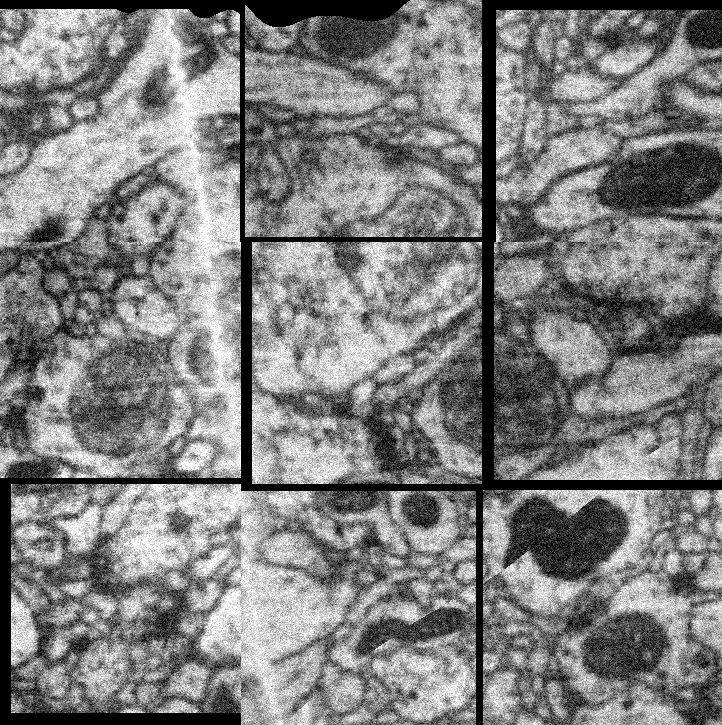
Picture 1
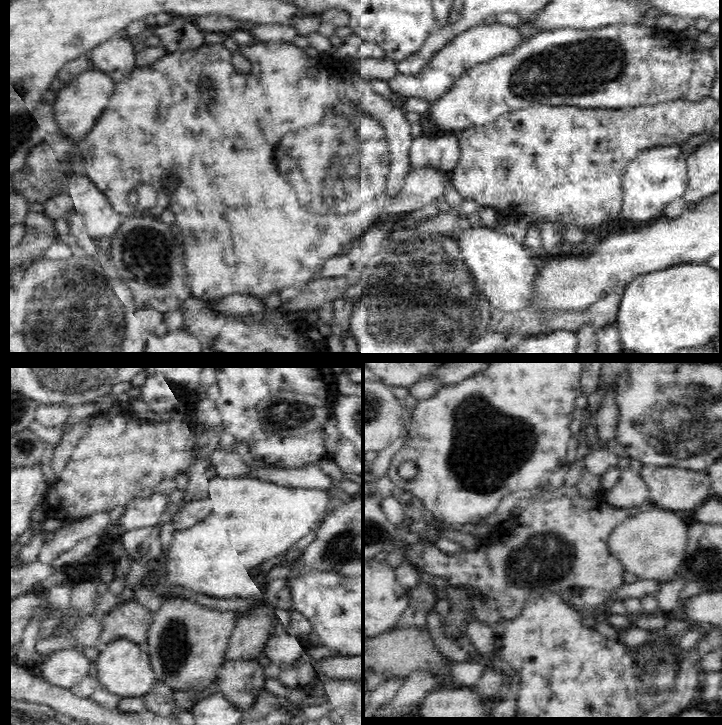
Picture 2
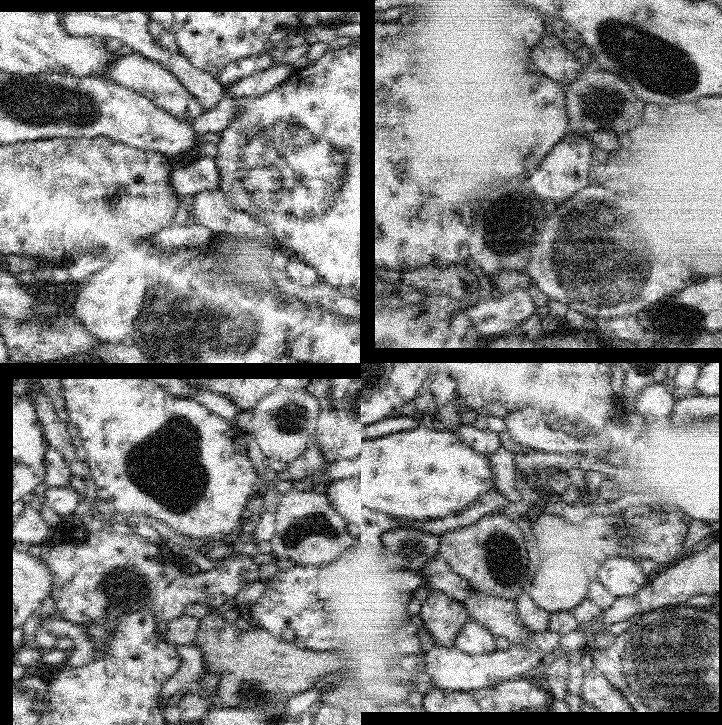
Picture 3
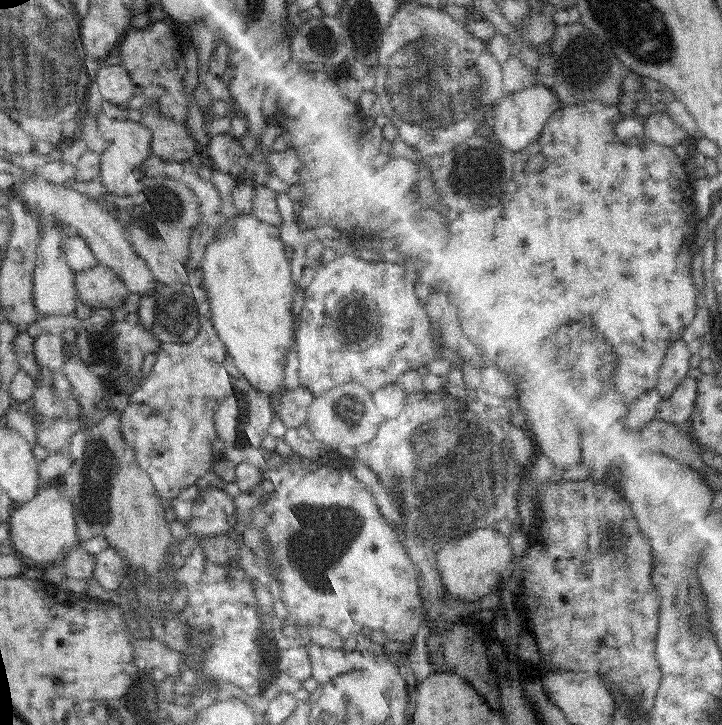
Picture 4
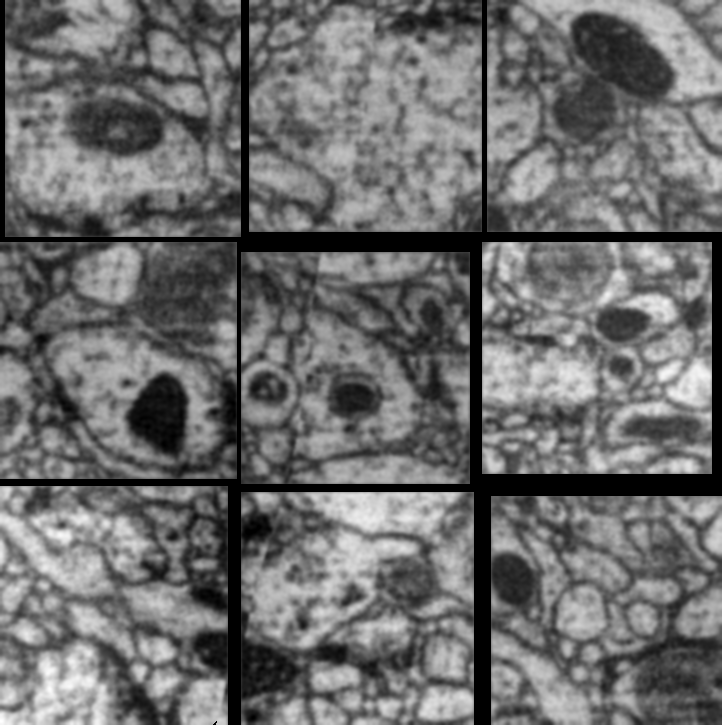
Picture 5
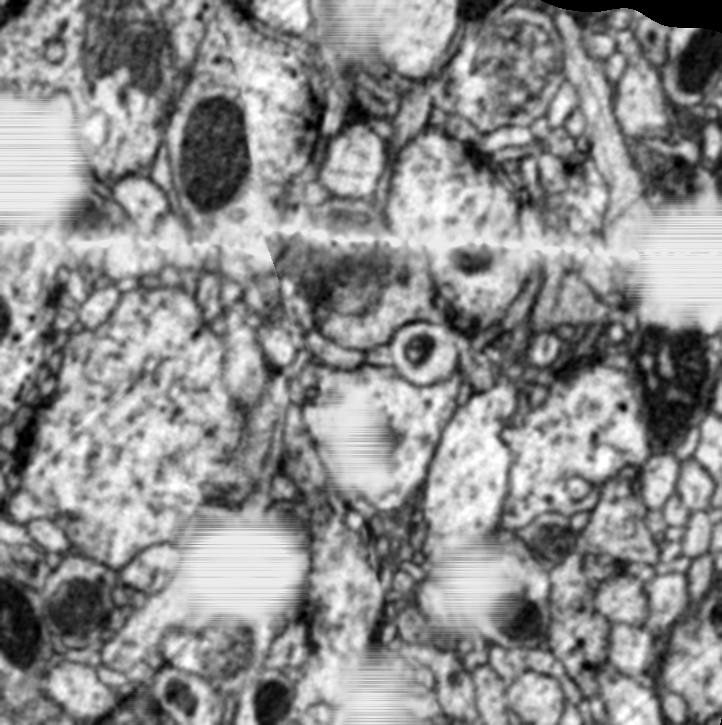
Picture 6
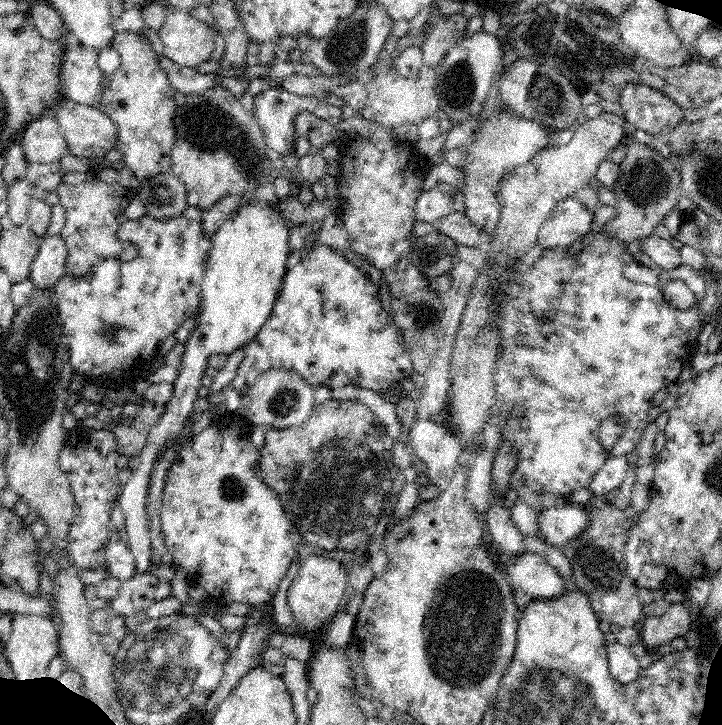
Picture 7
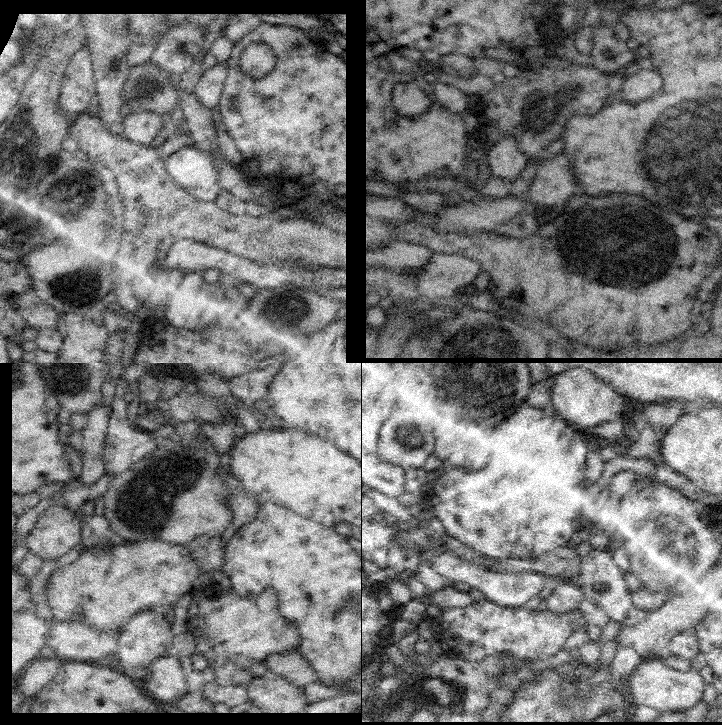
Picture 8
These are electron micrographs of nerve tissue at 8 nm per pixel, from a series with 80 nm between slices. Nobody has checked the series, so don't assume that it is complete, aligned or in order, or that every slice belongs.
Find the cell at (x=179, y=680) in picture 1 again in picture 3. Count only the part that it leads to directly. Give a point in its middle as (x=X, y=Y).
(x=552, y=535)

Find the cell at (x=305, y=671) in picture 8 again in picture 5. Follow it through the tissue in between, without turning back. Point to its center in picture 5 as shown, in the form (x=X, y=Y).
(x=325, y=675)

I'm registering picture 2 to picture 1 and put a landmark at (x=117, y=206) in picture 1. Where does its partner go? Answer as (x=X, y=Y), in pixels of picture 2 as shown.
(x=54, y=89)

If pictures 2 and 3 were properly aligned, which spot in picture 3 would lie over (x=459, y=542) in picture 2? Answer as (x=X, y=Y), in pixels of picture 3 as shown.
(x=209, y=563)

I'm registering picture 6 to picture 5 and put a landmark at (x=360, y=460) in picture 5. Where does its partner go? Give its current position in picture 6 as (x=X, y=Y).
(x=442, y=464)

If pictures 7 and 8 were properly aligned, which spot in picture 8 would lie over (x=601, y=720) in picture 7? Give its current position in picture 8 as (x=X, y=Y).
(x=703, y=105)

